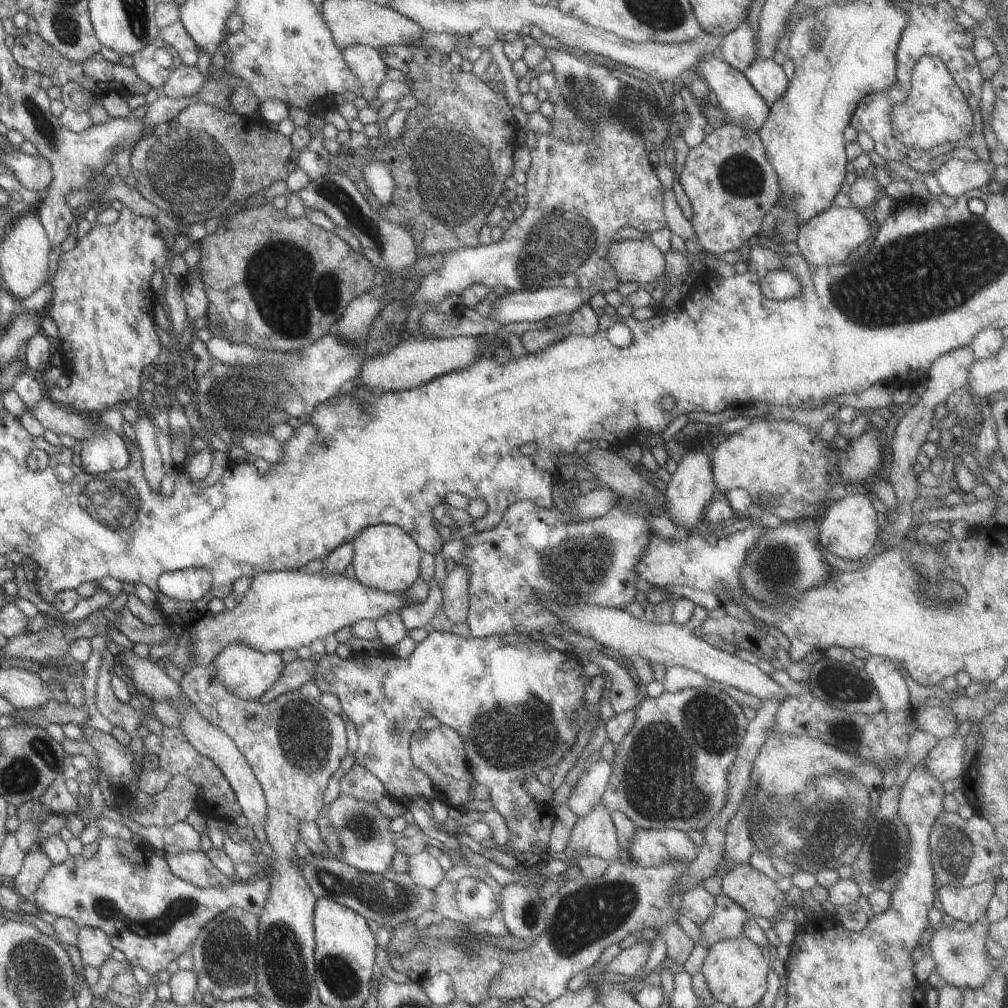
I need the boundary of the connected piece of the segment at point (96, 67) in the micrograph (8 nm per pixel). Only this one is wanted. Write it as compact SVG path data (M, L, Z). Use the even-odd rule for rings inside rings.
M24 34L24 36L18 36L15 38L14 45L10 48L14 60L17 64L20 64L23 68L32 70L43 76L48 76L52 80L52 85L60 88L64 87L69 81L80 84L82 88L95 95L104 96L110 91L130 92L130 94L146 95L151 86L148 82L141 80L136 76L136 70L134 67L128 68L128 66L122 66L122 64L112 64L110 60L106 60L102 54L94 54L88 60L84 62L74 62L74 60L68 60L64 58L60 52L54 50L37 34Z

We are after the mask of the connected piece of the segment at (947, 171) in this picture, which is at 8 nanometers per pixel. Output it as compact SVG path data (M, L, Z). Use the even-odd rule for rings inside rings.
M949 156L946 162L933 172L942 194L958 199L965 193L975 189L986 189L993 180L992 174L996 167L990 160L964 162Z

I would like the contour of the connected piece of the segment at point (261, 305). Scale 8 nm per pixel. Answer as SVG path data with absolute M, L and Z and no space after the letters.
M264 203L261 206L241 209L228 220L219 224L218 230L214 234L206 235L202 240L200 261L198 262L199 274L205 287L205 294L209 306L206 312L208 317L209 330L213 336L226 338L228 342L250 344L257 347L258 350L272 350L274 352L294 352L294 350L306 350L311 343L316 342L318 338L326 336L333 325L340 320L342 314L346 311L348 304L354 298L362 296L366 290L373 286L373 280L376 276L374 269L375 261L370 255L366 257L358 251L352 249L342 238L336 236L332 231L324 230L310 222L306 216L300 218L290 218L285 210L277 210L272 204Z

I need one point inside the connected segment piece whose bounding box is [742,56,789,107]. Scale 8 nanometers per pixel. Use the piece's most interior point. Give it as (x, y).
(766, 77)

